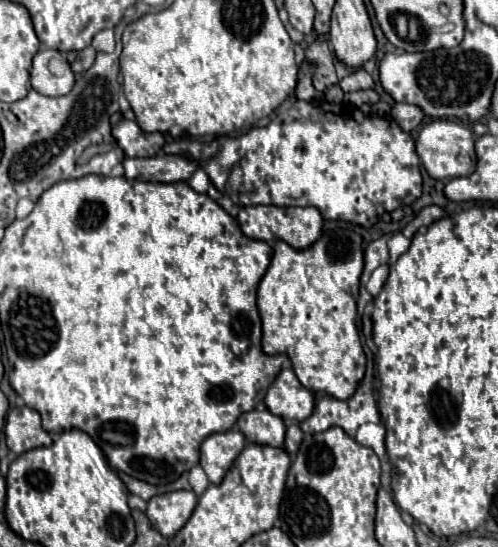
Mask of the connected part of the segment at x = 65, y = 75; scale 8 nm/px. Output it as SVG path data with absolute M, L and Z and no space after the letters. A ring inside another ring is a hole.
M41 50L33 58L31 86L45 96L65 96L75 84L75 76L59 50ZM51 60L57 60L57 74L51 72Z

